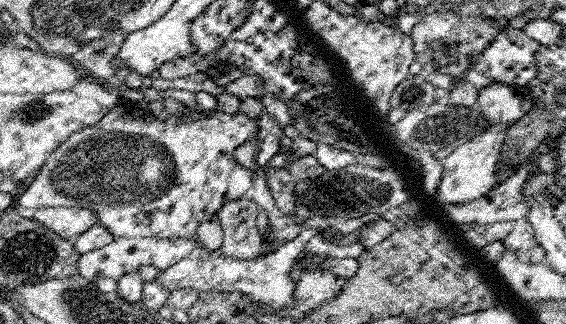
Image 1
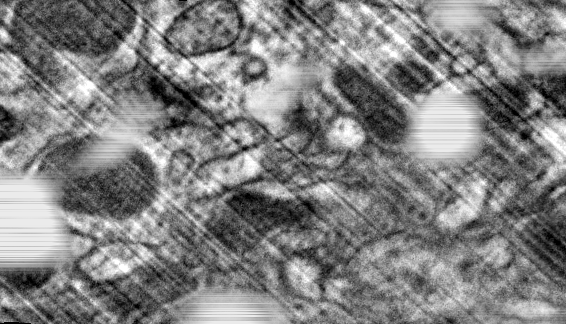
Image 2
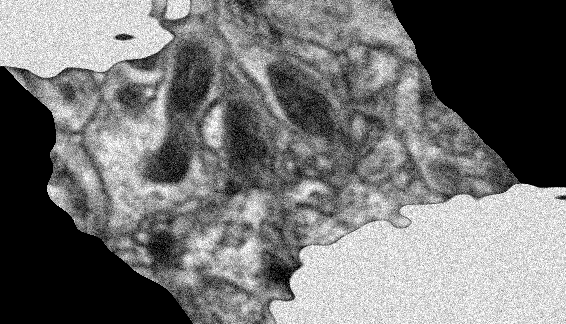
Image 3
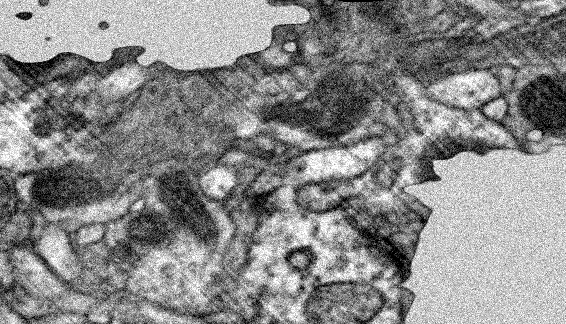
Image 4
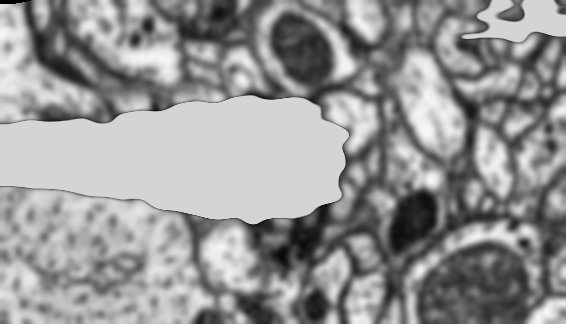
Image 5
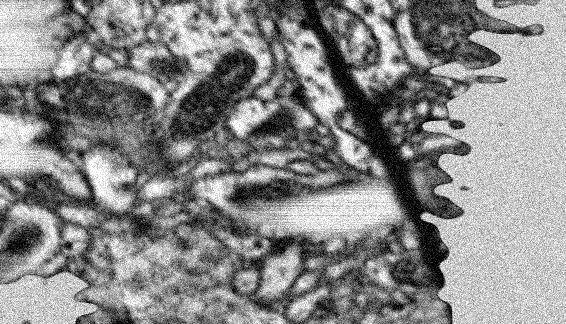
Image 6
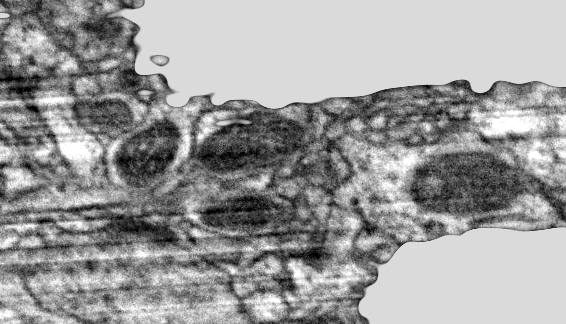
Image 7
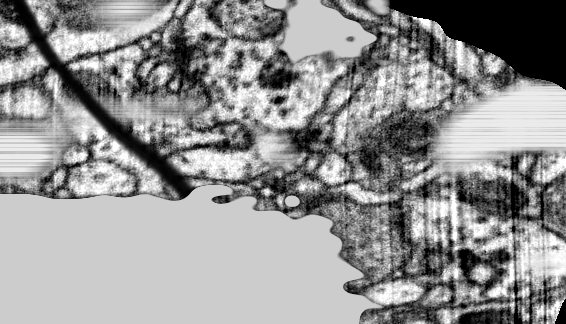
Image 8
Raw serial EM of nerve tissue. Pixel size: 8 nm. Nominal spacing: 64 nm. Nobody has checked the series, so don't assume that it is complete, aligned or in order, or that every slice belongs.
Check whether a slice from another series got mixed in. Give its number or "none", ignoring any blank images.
5

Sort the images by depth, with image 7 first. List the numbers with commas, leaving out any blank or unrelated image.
7, 1, 3, 6, 2, 4, 8

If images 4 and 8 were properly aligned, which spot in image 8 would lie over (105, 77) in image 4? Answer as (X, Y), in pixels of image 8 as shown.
(425, 294)

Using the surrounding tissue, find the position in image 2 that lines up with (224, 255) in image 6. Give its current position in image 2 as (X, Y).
(357, 263)

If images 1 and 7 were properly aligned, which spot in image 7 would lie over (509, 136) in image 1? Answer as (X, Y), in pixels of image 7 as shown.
(45, 127)

